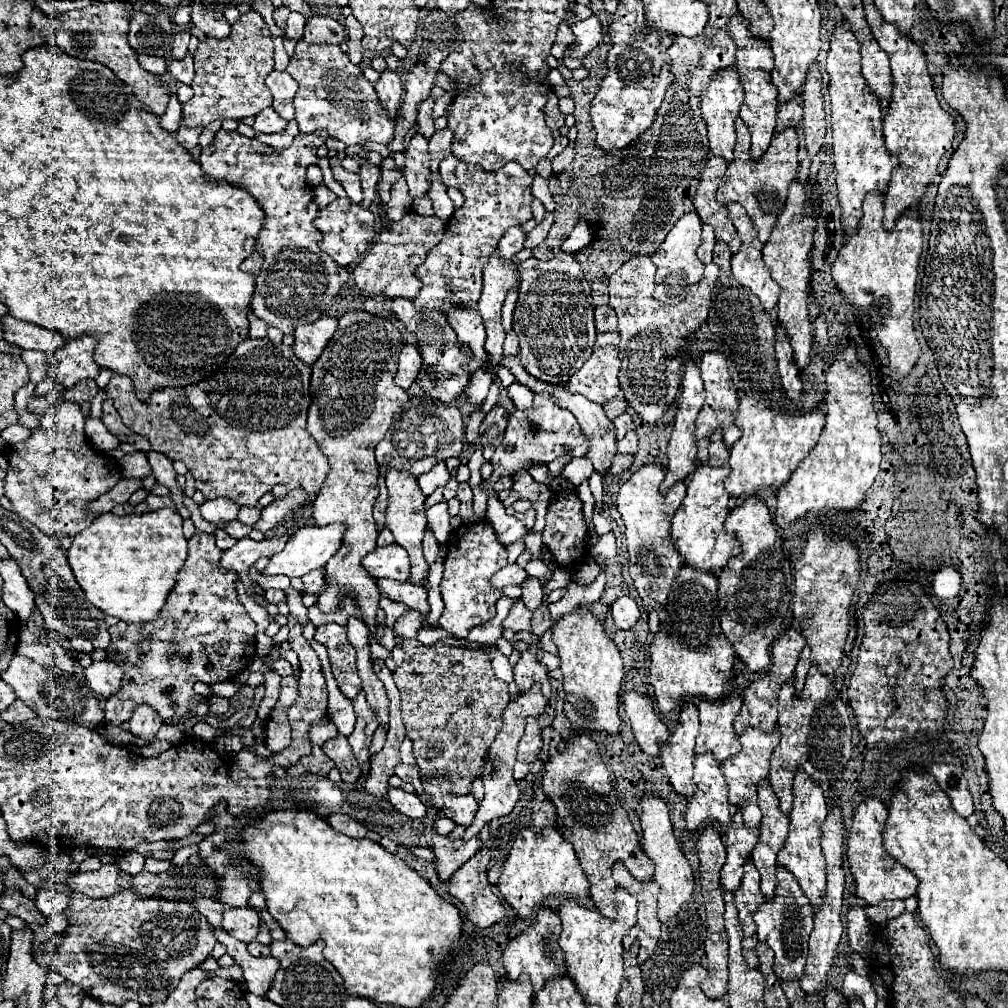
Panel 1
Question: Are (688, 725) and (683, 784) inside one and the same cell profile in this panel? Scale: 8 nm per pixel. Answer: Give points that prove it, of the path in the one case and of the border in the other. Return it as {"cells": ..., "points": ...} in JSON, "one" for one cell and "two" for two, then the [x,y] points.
{"cells":"one","points":[[683,759],[678,772]]}

